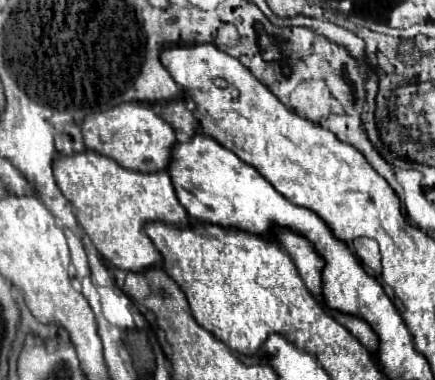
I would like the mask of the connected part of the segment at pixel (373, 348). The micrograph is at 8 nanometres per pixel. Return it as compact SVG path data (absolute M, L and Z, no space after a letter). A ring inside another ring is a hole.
M327 309L327 313L331 313L341 325L345 325L345 327L361 341L361 345L367 347L367 351L369 351L371 355L377 353L377 345L379 345L377 335L373 333L373 329L371 329L363 319L357 319L357 317L351 317L351 315L341 315L341 313L329 311L329 309Z

